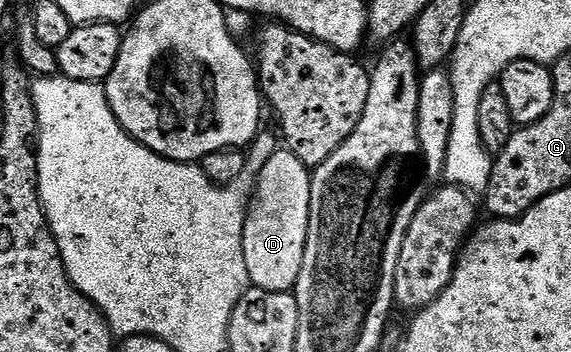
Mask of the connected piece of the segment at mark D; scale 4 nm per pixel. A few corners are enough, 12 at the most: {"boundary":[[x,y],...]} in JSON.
{"boundary":[[280,149],[255,179],[242,234],[251,284],[291,292],[310,177]]}

